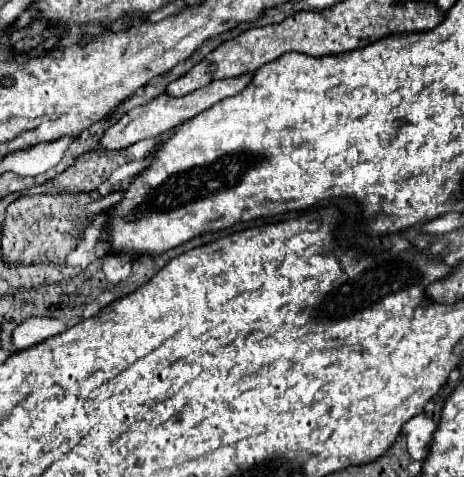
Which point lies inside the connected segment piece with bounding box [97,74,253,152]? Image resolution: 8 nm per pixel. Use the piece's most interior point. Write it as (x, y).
(163, 113)

